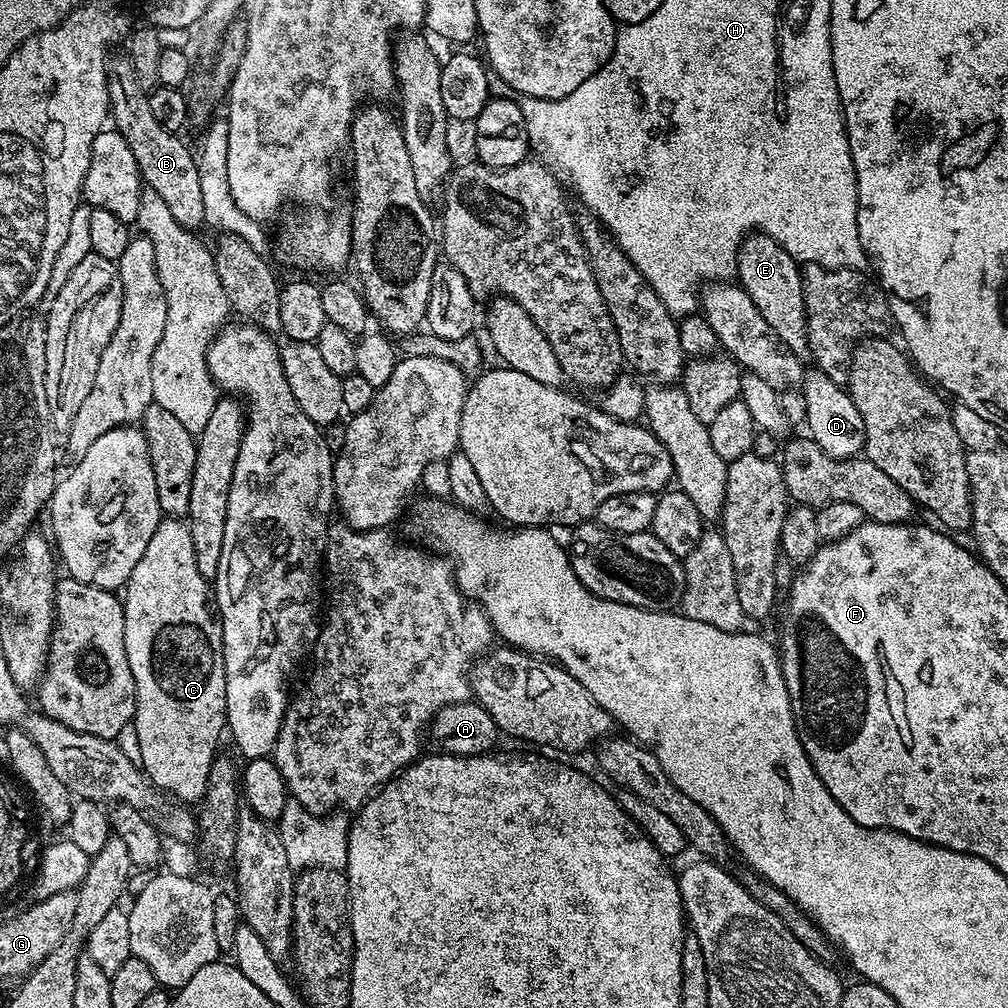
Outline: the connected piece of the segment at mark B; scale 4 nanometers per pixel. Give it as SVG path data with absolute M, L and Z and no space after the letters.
M120 54L117 60L115 57L108 65L108 111L115 131L126 138L126 146L130 146L134 162L138 162L140 179L146 187L154 190L166 202L175 221L184 228L203 229L205 222L197 157L180 141L181 137L177 133L162 130L150 111L148 93L138 86L138 74L134 74L132 62L124 54Z

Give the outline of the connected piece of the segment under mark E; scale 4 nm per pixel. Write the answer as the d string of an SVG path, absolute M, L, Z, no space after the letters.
M750 232L740 242L740 251L736 253L736 275L741 288L750 294L750 302L758 306L758 314L766 318L770 330L801 358L809 355L808 315L802 298L801 265L774 238L765 232Z

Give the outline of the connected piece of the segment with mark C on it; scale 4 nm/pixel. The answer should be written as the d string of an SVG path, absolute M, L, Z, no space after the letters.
M161 519L146 546L146 554L142 554L138 566L134 566L134 574L130 574L122 589L122 603L126 658L136 683L134 723L141 751L139 765L161 793L169 792L172 795L169 797L180 802L199 802L204 799L206 778L218 755L216 743L226 732L226 666L214 592L194 562L194 538L190 538L183 519Z

